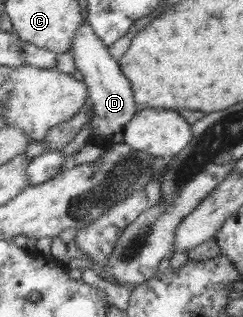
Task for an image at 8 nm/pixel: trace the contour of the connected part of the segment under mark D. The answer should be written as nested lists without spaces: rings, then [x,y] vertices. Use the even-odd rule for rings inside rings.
[[[85,21],[79,26],[73,41],[69,50],[75,56],[77,69],[89,88],[89,100],[94,105],[92,137],[99,138],[108,146],[121,144],[125,141],[125,126],[131,123],[131,119],[141,110],[135,100],[132,83],[89,22]]]

